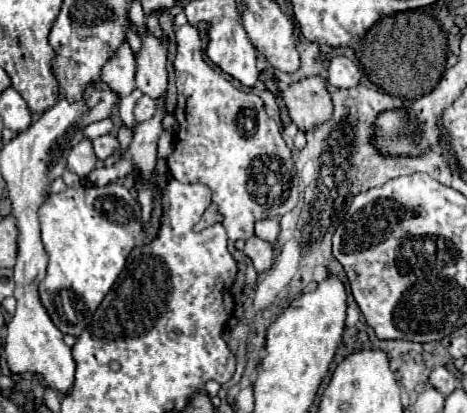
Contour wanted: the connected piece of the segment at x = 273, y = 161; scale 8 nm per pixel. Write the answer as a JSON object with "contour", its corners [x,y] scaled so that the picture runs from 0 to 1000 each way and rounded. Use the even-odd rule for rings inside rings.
{"contour":[[[394,58],[377,73],[381,126],[373,140],[373,179],[377,179],[377,213],[381,213],[381,252],[377,252],[377,291],[381,291],[381,324],[373,368],[360,383],[360,412],[381,441],[407,446],[437,446],[454,460],[454,489],[467,504],[467,518],[480,523],[475,547],[488,562],[497,586],[531,581],[544,571],[544,538],[565,528],[595,528],[630,508],[638,475],[642,475],[642,431],[634,416],[634,397],[625,383],[621,358],[612,354],[595,300],[570,276],[565,247],[557,232],[540,223],[510,218],[497,199],[488,199],[471,174],[445,160],[433,140],[428,87],[424,73],[407,58]],[[497,262],[540,262],[548,276],[544,315],[531,324],[514,300],[510,286],[497,286]]]}

